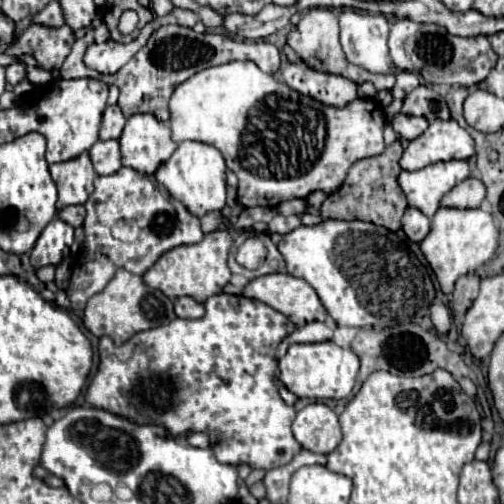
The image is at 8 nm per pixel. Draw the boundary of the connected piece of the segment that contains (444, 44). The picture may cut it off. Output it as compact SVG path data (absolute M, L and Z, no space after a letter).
M396 20L390 26L388 36L388 54L396 68L408 72L420 72L424 80L432 84L462 84L474 86L480 84L488 72L496 66L498 56L490 48L486 36L460 38L446 32L446 28L436 24L418 24L412 20Z

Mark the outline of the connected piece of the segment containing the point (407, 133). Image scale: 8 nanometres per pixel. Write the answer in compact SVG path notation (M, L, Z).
M396 114L392 120L394 130L400 134L400 138L406 140L414 140L418 138L426 128L428 128L428 120L424 116L406 116L406 114Z

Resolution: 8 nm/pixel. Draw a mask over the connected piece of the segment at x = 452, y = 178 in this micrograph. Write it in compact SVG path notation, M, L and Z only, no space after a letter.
M448 160L446 164L430 164L430 168L420 168L418 172L402 170L398 184L404 190L408 204L432 218L442 196L468 176L470 168L466 160Z

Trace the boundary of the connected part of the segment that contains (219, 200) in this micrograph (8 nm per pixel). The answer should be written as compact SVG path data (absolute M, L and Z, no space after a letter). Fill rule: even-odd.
M182 142L176 152L156 170L156 180L180 200L194 216L204 216L212 210L226 206L226 164L218 148L204 142Z

